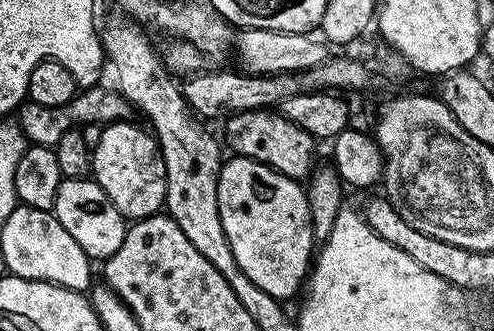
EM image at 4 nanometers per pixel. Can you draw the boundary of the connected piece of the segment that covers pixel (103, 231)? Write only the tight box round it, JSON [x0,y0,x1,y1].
[53,177,128,263]

